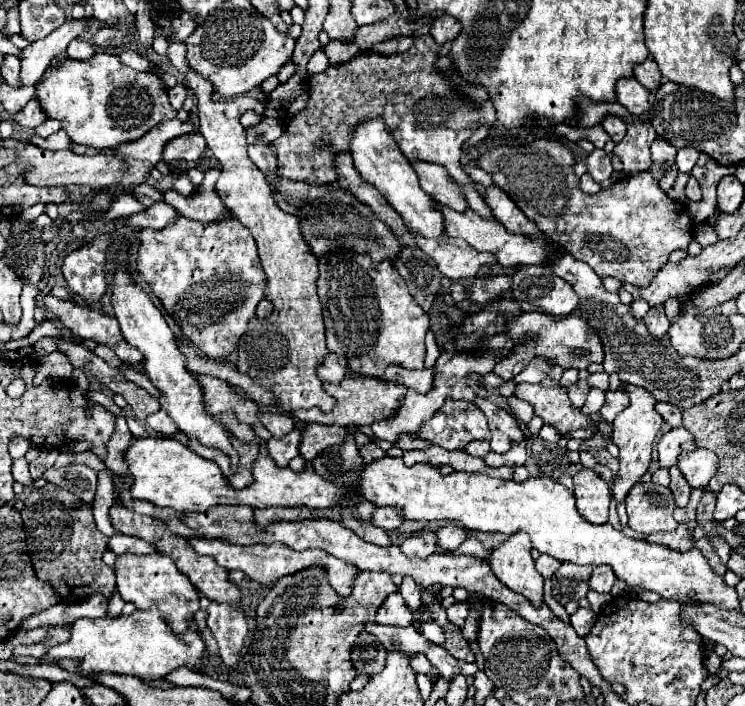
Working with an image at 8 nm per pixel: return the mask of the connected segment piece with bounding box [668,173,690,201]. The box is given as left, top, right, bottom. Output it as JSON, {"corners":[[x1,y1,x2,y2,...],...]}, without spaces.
{"corners":[[679,173,676,182,668,192,668,196,675,201,684,200,684,189,689,178,690,174]]}

